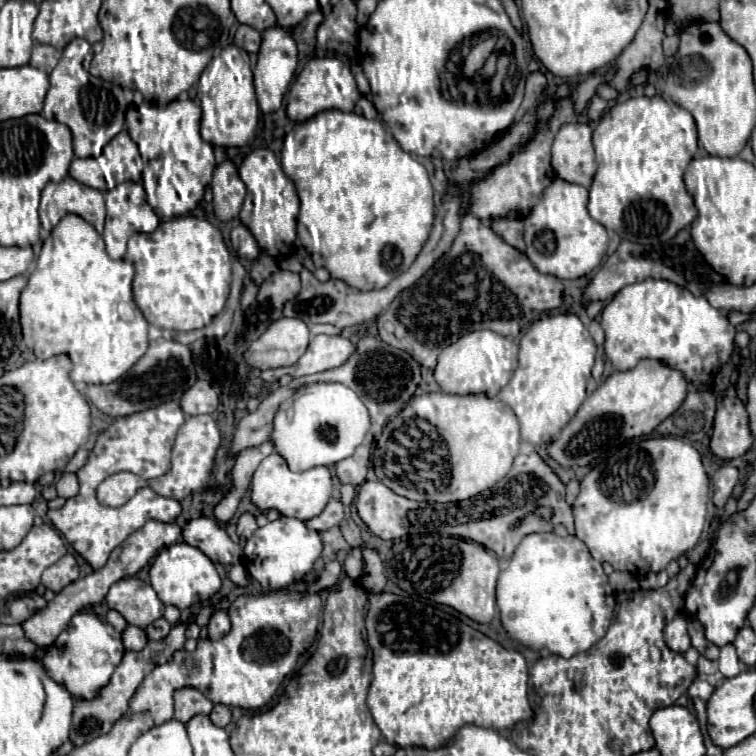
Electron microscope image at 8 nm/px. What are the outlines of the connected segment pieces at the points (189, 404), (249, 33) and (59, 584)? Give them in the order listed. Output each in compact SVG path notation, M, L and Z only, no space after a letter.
M197 380L181 398L181 408L189 416L213 414L217 410L217 394L205 380Z
M239 26L235 32L235 46L245 52L257 52L261 46L261 34L251 26Z
M65 554L61 560L45 568L45 572L41 574L41 584L45 588L51 588L53 592L59 592L77 578L79 578L79 568L75 558L71 554Z

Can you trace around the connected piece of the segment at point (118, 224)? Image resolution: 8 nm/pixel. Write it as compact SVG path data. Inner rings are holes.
M123 182L117 184L113 190L105 192L105 202L107 202L107 222L105 222L105 232L103 240L107 246L107 254L111 258L123 258L127 250L127 240L135 232L153 232L160 223L155 216L153 208L145 200L145 190L141 184L135 182Z

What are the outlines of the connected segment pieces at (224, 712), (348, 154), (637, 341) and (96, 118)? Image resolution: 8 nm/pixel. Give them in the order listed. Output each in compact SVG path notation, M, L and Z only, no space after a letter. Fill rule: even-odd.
M217 704L217 706L213 706L209 718L211 718L211 722L213 722L215 726L225 728L225 726L231 722L231 710L229 710L227 706L223 706L223 704Z
M325 110L325 112L319 112L313 118L305 120L303 124L301 122L295 124L294 129L285 136L280 155L280 163L283 172L295 182L295 188L297 188L297 194L299 194L299 200L301 200L301 212L299 212L297 218L297 237L299 238L299 243L304 246L305 250L313 258L315 266L323 266L323 268L329 270L331 278L343 280L345 284L349 284L353 288L359 288L359 290L383 288L391 280L395 280L399 274L403 274L411 266L411 262L417 258L417 254L421 252L421 248L423 248L423 244L425 244L425 240L427 240L427 236L431 232L431 226L433 226L433 186L431 186L431 180L429 180L429 174L427 174L425 166L419 164L409 152L403 152L399 148L399 144L395 144L393 136L387 132L387 128L381 124L381 120L367 120L365 116L359 116L355 112L341 112L341 110Z
M647 278L619 290L603 308L601 326L605 330L605 356L615 370L631 370L641 358L655 358L683 372L689 384L713 384L715 374L729 362L735 348L735 328L725 312L669 280Z
M83 38L71 40L59 64L49 74L49 90L45 96L43 116L49 120L57 120L61 124L67 124L73 132L73 148L77 158L99 157L102 154L105 144L117 136L117 132L123 130L125 124L125 112L131 106L131 92L113 86L107 82L95 82L89 74L90 62L93 58L91 44Z

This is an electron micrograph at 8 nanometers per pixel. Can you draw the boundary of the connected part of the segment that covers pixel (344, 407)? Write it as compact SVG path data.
M309 384L293 396L293 404L281 404L275 428L275 450L287 460L293 472L303 472L315 466L331 466L349 458L363 442L369 430L369 412L361 398L343 384Z

